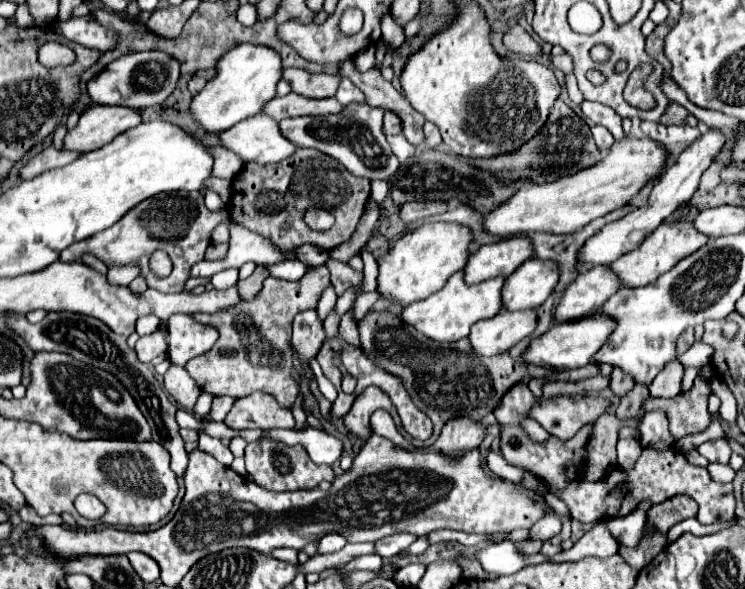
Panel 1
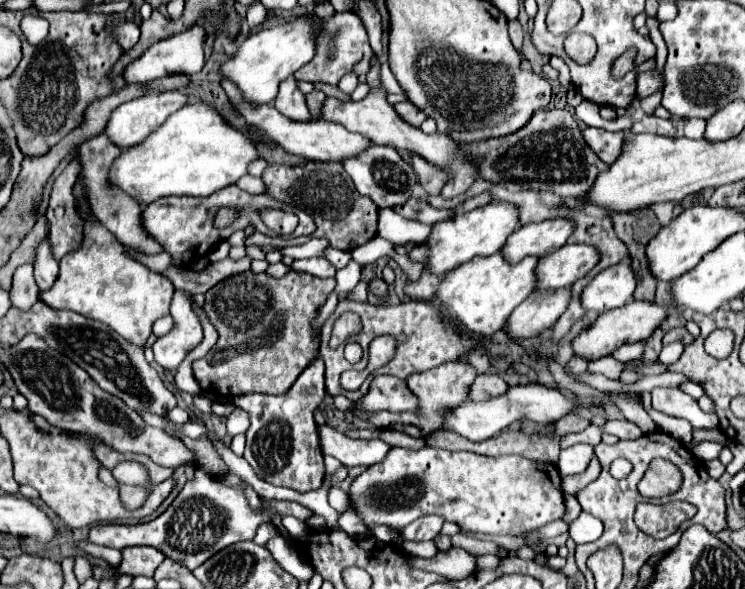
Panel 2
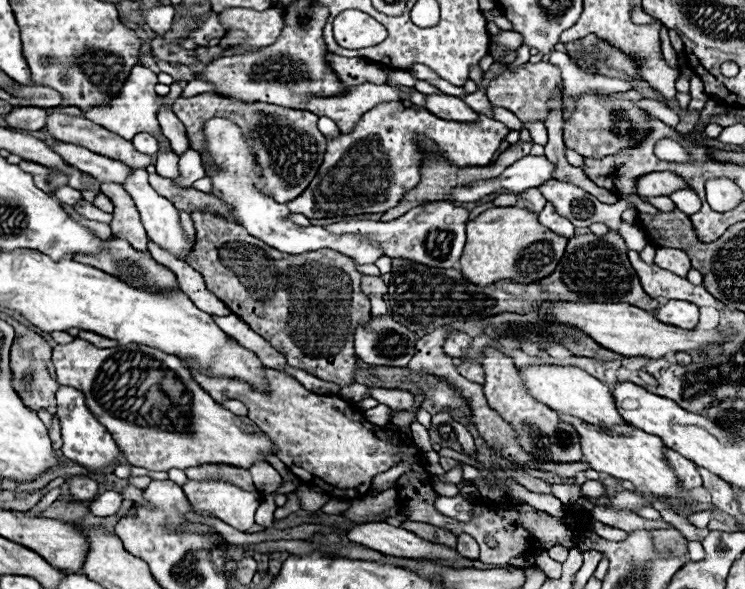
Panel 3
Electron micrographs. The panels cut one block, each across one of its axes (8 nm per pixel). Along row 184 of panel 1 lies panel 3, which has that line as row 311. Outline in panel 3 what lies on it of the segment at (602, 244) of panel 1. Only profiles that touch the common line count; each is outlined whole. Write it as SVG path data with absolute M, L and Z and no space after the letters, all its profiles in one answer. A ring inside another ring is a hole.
M668 300L654 310L654 316L670 326L694 328L698 324L698 306L684 300Z

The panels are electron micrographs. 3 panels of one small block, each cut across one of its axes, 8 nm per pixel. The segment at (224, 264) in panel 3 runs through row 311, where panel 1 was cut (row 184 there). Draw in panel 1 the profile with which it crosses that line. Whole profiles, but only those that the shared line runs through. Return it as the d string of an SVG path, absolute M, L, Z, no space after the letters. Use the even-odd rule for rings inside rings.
M298 148L288 160L282 160L278 164L266 164L266 166L246 164L232 180L232 196L226 208L232 222L268 238L282 254L290 254L296 252L302 244L332 250L342 242L346 242L352 236L364 212L368 196L370 196L368 178L352 176L352 172L344 170L344 166L338 164L338 160L318 150ZM308 206L330 210L336 216L336 224L328 232L310 230L302 222L302 214L298 214L298 210L304 210Z

